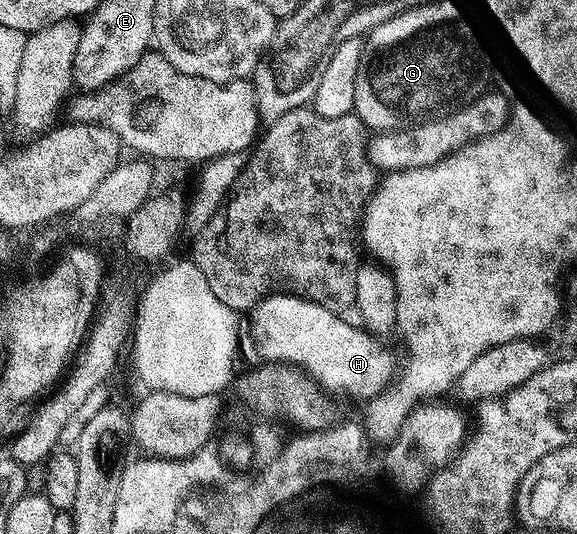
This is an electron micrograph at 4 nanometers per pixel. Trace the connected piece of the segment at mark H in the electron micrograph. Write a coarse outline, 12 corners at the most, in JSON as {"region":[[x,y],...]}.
{"region":[[305,298],[253,307],[253,346],[326,392],[368,400],[393,354]]}

